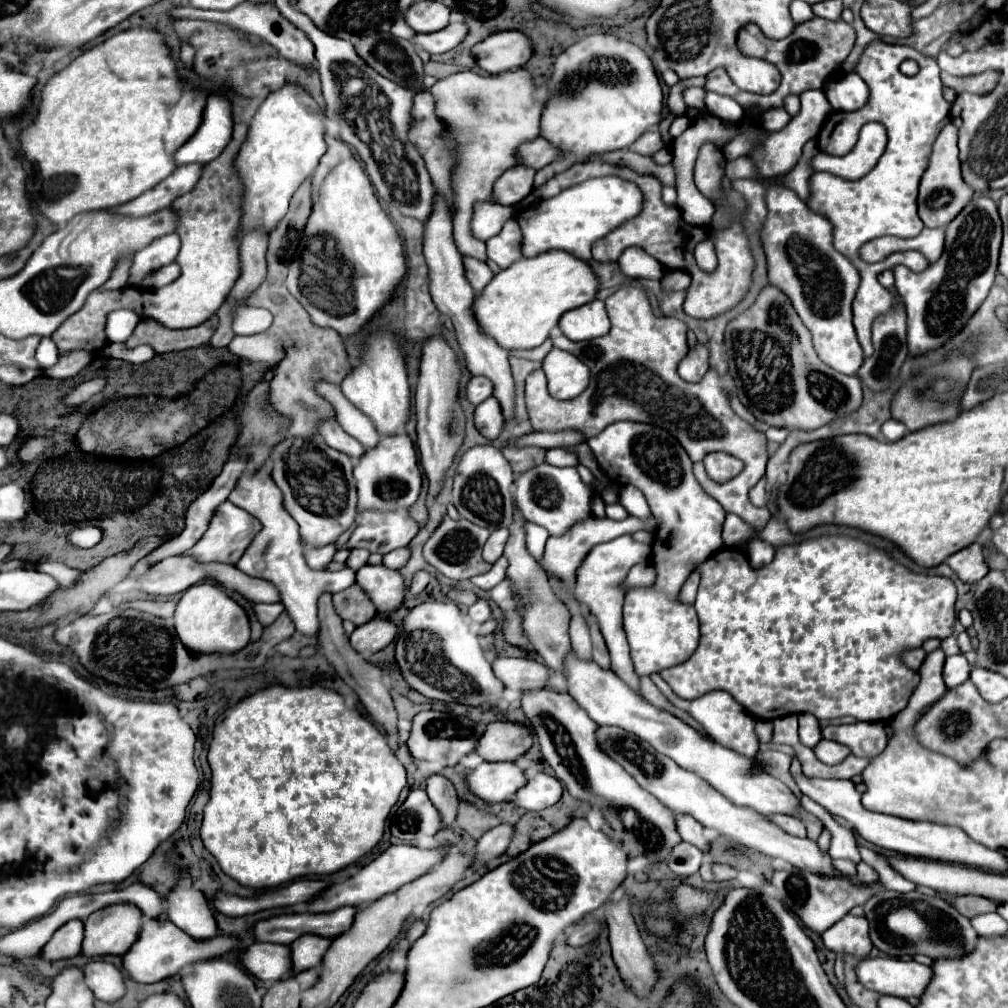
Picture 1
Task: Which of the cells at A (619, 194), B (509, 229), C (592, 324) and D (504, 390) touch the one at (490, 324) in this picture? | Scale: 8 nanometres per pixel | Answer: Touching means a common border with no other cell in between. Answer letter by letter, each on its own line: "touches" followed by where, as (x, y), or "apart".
A: touches (559, 249)
B: touches (512, 263)
C: touches (573, 308)
D: touches (484, 330)

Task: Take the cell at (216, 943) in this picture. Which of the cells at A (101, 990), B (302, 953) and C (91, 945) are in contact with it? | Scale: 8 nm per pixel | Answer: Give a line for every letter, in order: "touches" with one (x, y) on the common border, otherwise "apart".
A: touches (123, 970)
B: apart
C: touches (132, 945)

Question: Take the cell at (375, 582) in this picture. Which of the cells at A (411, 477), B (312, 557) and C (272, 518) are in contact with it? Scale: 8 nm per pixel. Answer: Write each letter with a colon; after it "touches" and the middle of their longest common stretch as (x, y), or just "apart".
A: apart
B: apart
C: touches (357, 570)

